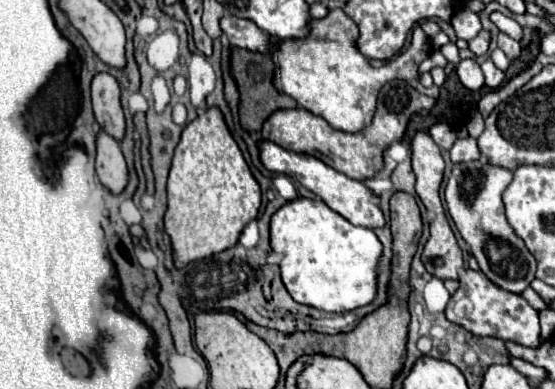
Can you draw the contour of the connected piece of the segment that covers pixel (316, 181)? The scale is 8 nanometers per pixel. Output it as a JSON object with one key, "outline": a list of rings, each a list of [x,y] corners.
{"outline":[[[263,142],[261,144],[261,162],[265,164],[267,170],[271,170],[275,174],[285,174],[293,182],[299,182],[301,186],[305,186],[307,190],[317,194],[331,210],[345,216],[351,224],[365,226],[365,228],[371,228],[371,230],[385,226],[385,218],[383,218],[383,212],[379,208],[379,198],[363,182],[351,180],[349,176],[329,168],[321,160],[317,160],[317,158],[313,158],[309,154],[289,152],[289,150],[285,150],[285,148],[281,148],[281,146],[273,144],[273,142]]]}

